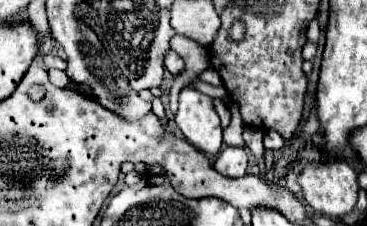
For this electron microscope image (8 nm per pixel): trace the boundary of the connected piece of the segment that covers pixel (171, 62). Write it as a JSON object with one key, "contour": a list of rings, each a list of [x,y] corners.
{"contour":[[[168,50],[166,52],[166,68],[170,70],[170,74],[178,74],[184,70],[184,60],[174,50]]]}

